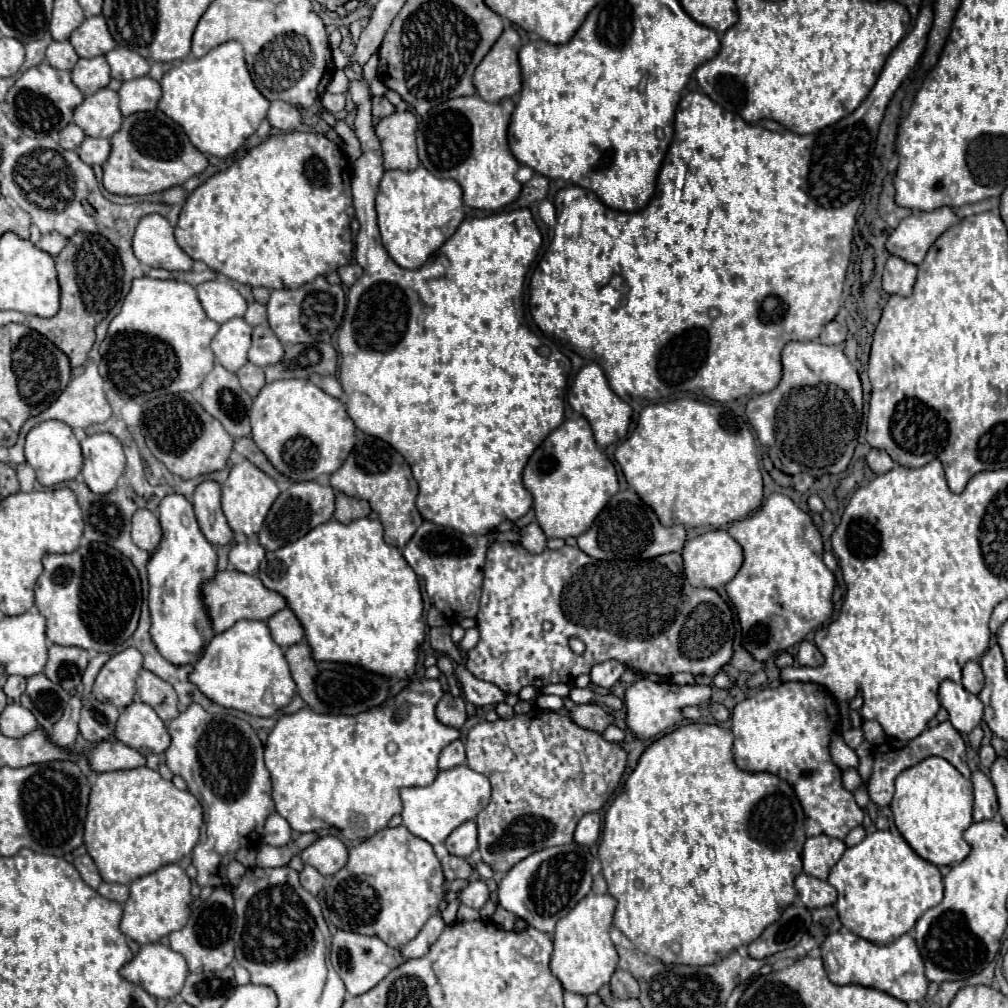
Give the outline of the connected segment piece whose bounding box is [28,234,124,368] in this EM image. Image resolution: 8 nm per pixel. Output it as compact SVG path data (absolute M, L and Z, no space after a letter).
M74 234L68 246L56 256L56 272L60 286L60 310L52 318L30 318L28 326L50 338L68 358L70 366L82 366L96 336L94 328L116 306L122 294L122 264L116 248L98 234Z

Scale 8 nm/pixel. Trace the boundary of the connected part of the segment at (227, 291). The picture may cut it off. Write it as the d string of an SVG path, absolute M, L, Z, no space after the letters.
M210 280L196 286L198 300L208 314L218 324L224 324L230 318L244 316L246 300L228 280Z

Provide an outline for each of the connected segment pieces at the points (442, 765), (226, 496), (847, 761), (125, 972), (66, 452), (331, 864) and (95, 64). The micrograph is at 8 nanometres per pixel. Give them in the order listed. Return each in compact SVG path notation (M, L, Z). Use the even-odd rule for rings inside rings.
M454 740L452 744L448 744L442 752L440 752L440 760L438 760L438 768L440 770L448 770L454 766L460 766L466 762L466 754L464 754L464 744L462 740Z
M242 460L240 464L236 464L230 470L228 480L222 484L222 510L224 510L224 516L226 516L232 532L240 532L244 536L258 534L258 530L262 528L262 522L264 522L270 506L278 498L278 494L280 494L280 490L276 486L276 482L268 474L258 470L252 462Z
M834 734L832 744L830 744L830 754L832 754L834 764L836 764L840 770L858 768L858 764L860 764L856 752L854 752L852 748L848 748L848 746L842 742L842 736L840 736L840 734Z
M156 942L140 946L138 954L122 966L120 974L128 982L142 986L150 996L170 1000L182 990L188 968L182 954Z
M46 420L34 426L26 436L26 462L36 470L36 478L42 486L54 486L74 480L82 470L82 450L72 428L58 420Z
M322 836L312 846L308 846L306 850L302 850L300 858L302 858L304 864L314 866L320 874L332 876L342 866L346 866L348 848L336 836Z
M104 56L80 58L72 70L72 82L86 96L98 92L100 88L106 88L110 82L110 66L106 58Z

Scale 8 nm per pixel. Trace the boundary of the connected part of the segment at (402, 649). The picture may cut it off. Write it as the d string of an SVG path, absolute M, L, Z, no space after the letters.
M360 518L350 524L340 524L338 520L320 524L300 540L266 552L256 576L266 588L286 598L288 608L302 622L314 660L366 666L366 670L386 674L388 678L410 678L416 672L418 650L426 636L420 584L414 570L402 558L402 552L384 542L380 520Z

